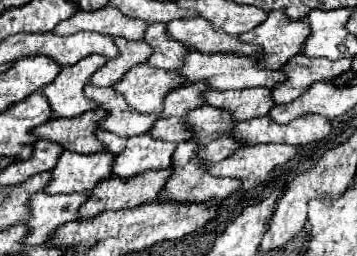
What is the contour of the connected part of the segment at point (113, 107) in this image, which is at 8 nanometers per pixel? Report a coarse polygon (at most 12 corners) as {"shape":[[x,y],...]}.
{"shape":[[85,86],[107,112],[97,128],[117,136],[145,134],[157,114],[129,112],[113,88]]}

